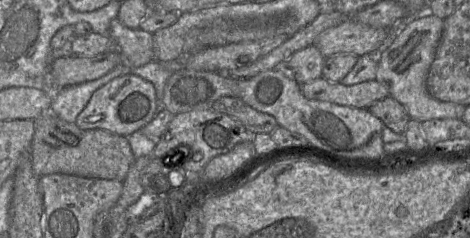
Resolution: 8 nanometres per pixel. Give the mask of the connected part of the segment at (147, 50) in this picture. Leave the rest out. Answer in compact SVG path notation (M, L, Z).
M115 18L108 35L119 49L123 64L137 68L155 60L153 34L141 29L131 29Z

